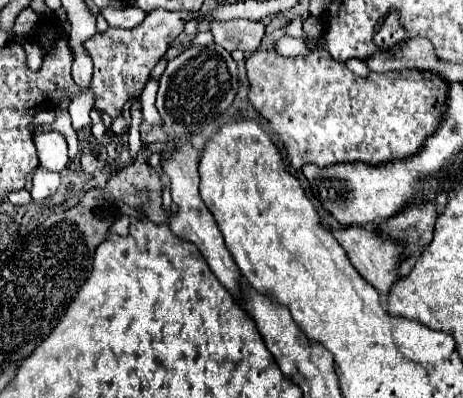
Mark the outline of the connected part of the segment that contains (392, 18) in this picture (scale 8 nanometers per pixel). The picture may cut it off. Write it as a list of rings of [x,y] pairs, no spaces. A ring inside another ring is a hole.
[[[391,11],[391,15],[381,25],[381,35],[375,35],[375,45],[393,47],[397,41],[403,39],[403,35],[405,35],[405,31],[403,31],[403,27],[399,27],[397,15],[395,15],[395,11]]]

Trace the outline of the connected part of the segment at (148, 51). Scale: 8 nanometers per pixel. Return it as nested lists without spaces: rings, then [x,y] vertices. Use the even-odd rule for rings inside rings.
[[[155,9],[147,13],[145,21],[135,29],[113,29],[109,27],[105,33],[93,35],[83,47],[89,51],[93,63],[95,63],[95,75],[91,81],[93,93],[95,93],[95,109],[101,113],[107,113],[109,117],[117,117],[123,111],[123,105],[131,95],[139,95],[149,79],[151,69],[157,65],[157,61],[165,55],[169,49],[169,43],[173,43],[179,33],[183,33],[183,25],[189,21],[201,21],[203,15],[199,11],[165,11]]]

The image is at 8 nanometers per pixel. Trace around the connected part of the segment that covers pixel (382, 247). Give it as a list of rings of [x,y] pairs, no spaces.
[[[359,225],[341,229],[341,231],[331,231],[331,233],[339,241],[339,245],[345,249],[351,265],[359,271],[359,275],[363,275],[363,279],[367,283],[371,283],[377,291],[387,295],[387,291],[397,281],[397,269],[399,269],[399,263],[401,263],[403,245],[397,243],[397,241],[383,239],[375,229],[365,229],[365,227],[359,227]]]

